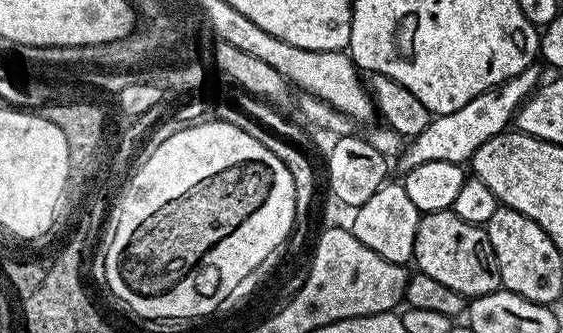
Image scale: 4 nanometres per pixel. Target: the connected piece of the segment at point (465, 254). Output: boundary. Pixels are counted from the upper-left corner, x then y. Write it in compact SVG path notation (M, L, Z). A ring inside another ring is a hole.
M452 209L422 216L415 235L413 261L420 272L451 287L451 291L459 291L466 299L496 293L502 288L499 267L488 232L482 226L459 219L459 215L455 215Z

